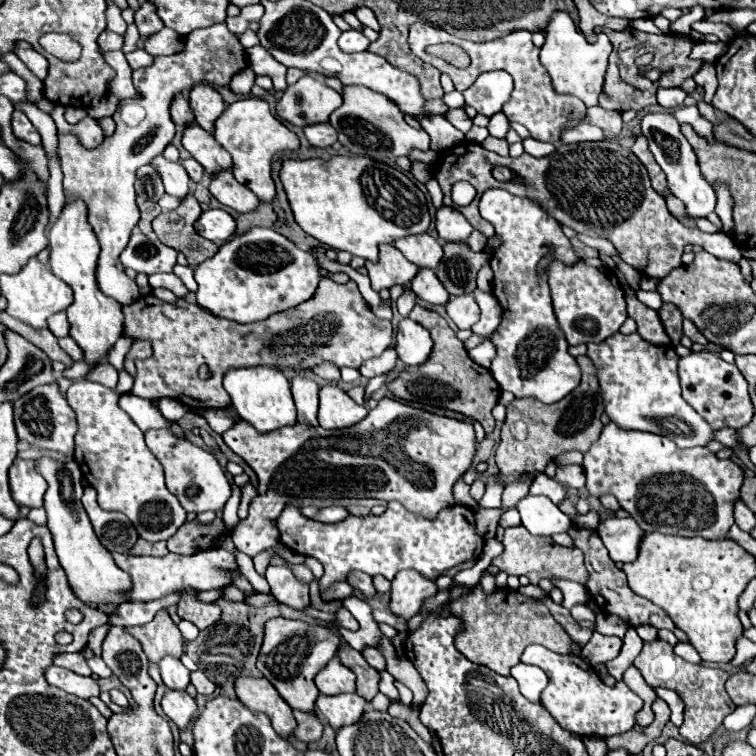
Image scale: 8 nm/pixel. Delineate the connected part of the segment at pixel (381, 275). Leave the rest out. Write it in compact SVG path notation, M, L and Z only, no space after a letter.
M380 245L380 257L376 263L366 261L368 277L372 281L372 289L390 289L398 283L408 283L418 273L418 267L406 261L394 245Z

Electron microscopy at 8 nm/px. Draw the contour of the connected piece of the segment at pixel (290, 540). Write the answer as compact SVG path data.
M392 501L380 517L348 515L348 519L330 525L306 519L298 507L288 505L278 519L278 529L280 541L284 541L286 547L322 563L324 577L320 579L320 589L326 589L336 581L344 581L354 569L368 575L384 575L386 579L394 579L402 569L416 569L424 577L436 579L442 571L454 565L478 559L484 547L484 539L478 537L474 529L474 513L462 505L444 507L434 519L426 519L416 513L408 513L404 505Z

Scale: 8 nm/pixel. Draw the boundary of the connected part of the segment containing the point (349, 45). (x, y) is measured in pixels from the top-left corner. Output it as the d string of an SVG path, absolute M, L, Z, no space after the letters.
M350 29L350 31L346 31L346 33L340 35L338 45L340 45L340 49L344 53L358 53L358 51L366 51L368 45L370 45L370 41L360 31Z

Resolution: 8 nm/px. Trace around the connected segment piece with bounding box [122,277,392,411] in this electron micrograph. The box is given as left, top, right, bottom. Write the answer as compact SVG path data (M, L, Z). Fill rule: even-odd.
M322 279L314 297L298 307L292 307L284 313L276 313L266 321L240 325L236 321L228 321L216 317L202 309L196 303L188 303L186 299L178 299L174 303L162 303L154 295L138 297L130 305L124 307L124 335L132 341L150 341L152 357L136 359L136 381L132 393L144 399L162 399L172 397L182 401L192 411L204 411L210 407L224 409L230 405L230 399L222 387L222 375L228 369L236 367L254 367L254 365L272 365L272 367L294 367L294 369L312 369L316 363L332 361L338 367L354 367L358 369L364 361L380 357L392 343L392 325L390 321L378 319L368 303L362 299L354 281L348 283L334 283L332 279ZM200 365L210 367L210 377L200 379L198 369Z

